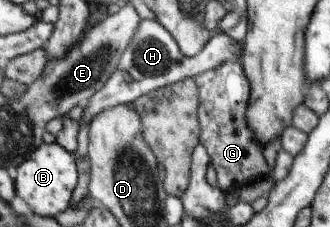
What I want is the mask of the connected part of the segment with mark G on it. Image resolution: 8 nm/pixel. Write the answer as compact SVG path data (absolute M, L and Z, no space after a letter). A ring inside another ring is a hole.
M224 62L214 70L198 74L194 82L199 94L199 143L206 148L216 170L219 193L236 194L241 186L254 184L256 180L271 174L271 163L264 158L263 148L246 122L251 86L243 67L239 63Z

